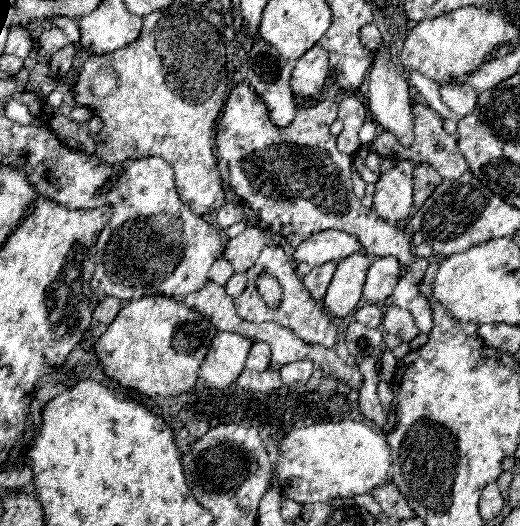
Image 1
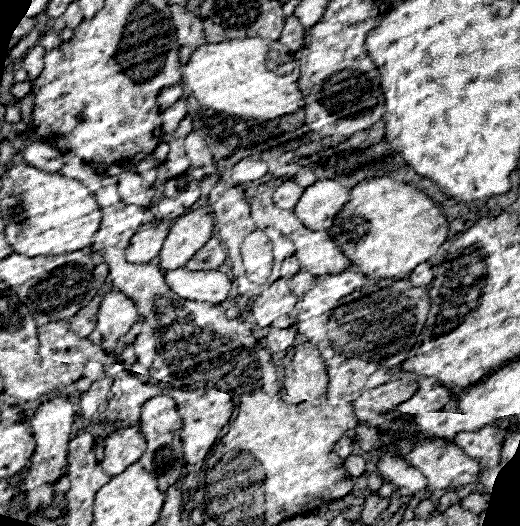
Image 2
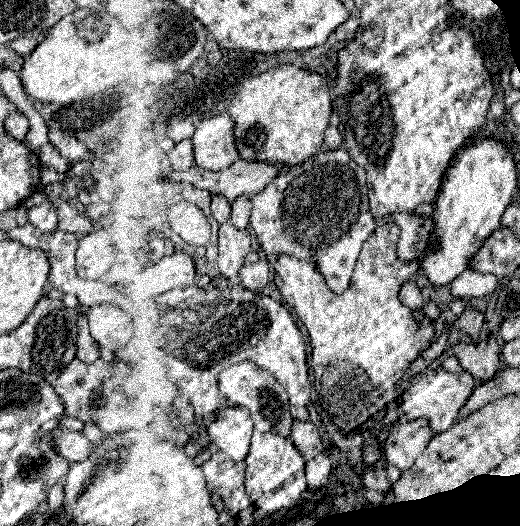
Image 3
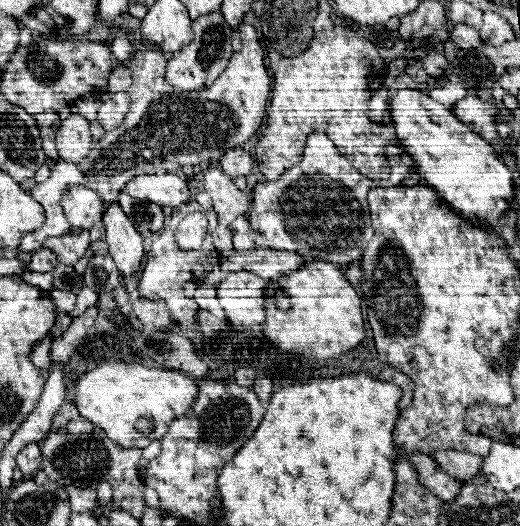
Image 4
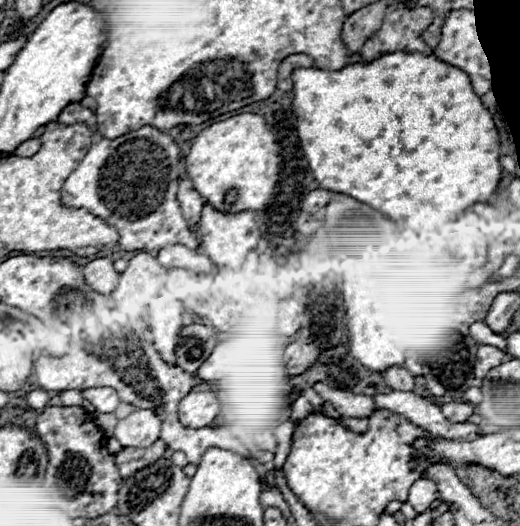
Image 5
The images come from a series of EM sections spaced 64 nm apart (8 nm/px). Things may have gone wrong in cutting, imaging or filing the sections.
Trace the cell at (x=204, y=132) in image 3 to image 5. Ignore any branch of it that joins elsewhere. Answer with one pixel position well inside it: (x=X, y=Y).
(x=226, y=237)

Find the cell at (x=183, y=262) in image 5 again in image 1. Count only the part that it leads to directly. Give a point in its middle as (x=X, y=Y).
(x=221, y=270)

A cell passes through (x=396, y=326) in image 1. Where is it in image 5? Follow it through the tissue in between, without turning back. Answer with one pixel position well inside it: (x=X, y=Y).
(x=264, y=438)

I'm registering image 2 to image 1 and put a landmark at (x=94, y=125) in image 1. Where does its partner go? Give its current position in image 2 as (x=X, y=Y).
(x=345, y=452)

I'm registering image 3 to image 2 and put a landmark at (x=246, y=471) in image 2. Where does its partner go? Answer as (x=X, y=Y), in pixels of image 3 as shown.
(x=347, y=377)

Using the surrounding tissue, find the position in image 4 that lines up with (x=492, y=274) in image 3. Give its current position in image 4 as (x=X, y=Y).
(x=464, y=97)

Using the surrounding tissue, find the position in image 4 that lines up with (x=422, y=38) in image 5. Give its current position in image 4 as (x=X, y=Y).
(x=402, y=523)

